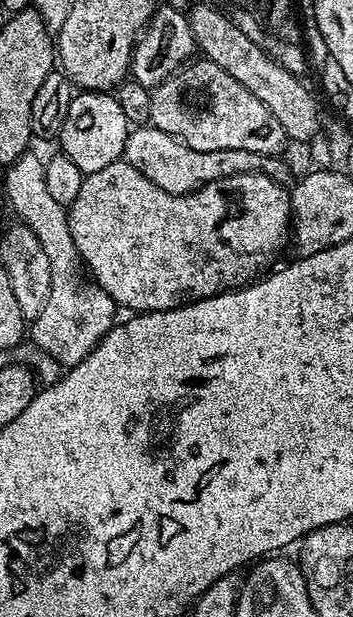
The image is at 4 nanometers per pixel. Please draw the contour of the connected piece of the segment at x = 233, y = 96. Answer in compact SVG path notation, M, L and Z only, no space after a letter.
M196 59L176 70L172 76L167 77L160 86L151 90L152 102L150 103L151 124L157 129L166 131L166 135L177 137L186 147L194 151L222 151L233 149L234 151L258 151L258 155L275 157L283 154L286 138L282 131L282 123L270 115L270 107L266 103L254 99L234 75L226 75L222 67L218 67L213 61Z

